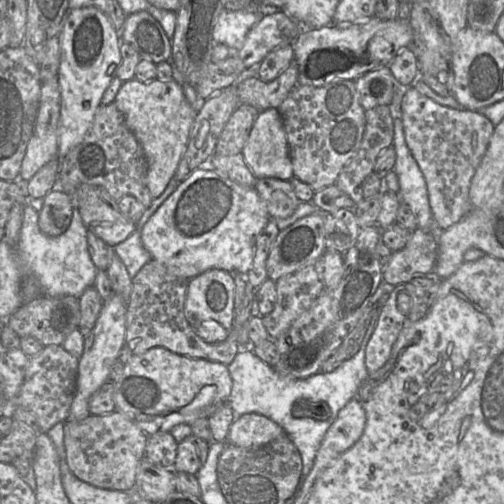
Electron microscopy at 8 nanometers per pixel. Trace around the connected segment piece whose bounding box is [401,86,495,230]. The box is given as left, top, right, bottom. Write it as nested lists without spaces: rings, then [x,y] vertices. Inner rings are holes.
[[[413,86],[407,87],[401,110],[405,140],[425,177],[435,224],[445,230],[472,209],[469,198],[471,181],[495,126],[479,112],[441,105]]]

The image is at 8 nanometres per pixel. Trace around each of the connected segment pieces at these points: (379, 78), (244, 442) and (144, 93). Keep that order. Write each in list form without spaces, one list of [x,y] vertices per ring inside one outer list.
[[[389,67],[370,71],[354,81],[360,103],[365,110],[380,105],[390,106],[397,91],[397,85],[401,85]]]
[[[250,413],[236,417],[230,426],[227,443],[242,448],[257,448],[276,439],[284,430],[269,418]]]
[[[132,79],[122,84],[114,105],[124,116],[128,129],[141,146],[148,164],[147,187],[153,199],[158,198],[174,177],[184,155],[196,111],[186,99],[182,87],[171,81],[139,81]]]

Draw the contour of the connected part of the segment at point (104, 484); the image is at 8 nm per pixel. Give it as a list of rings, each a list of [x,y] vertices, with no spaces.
[[[116,410],[104,415],[90,414],[81,421],[64,422],[64,445],[70,470],[80,480],[104,489],[138,490],[136,473],[145,457],[147,438],[142,429]]]

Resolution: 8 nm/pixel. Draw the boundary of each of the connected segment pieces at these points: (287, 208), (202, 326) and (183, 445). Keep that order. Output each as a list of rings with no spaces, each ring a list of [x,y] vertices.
[[[258,178],[255,190],[272,219],[284,219],[291,216],[302,202],[295,195],[289,181],[276,178]]]
[[[210,269],[188,281],[185,316],[195,332],[207,343],[224,341],[234,319],[235,282],[233,275],[220,269]]]
[[[193,434],[178,443],[175,472],[195,475],[207,460],[209,443]]]

